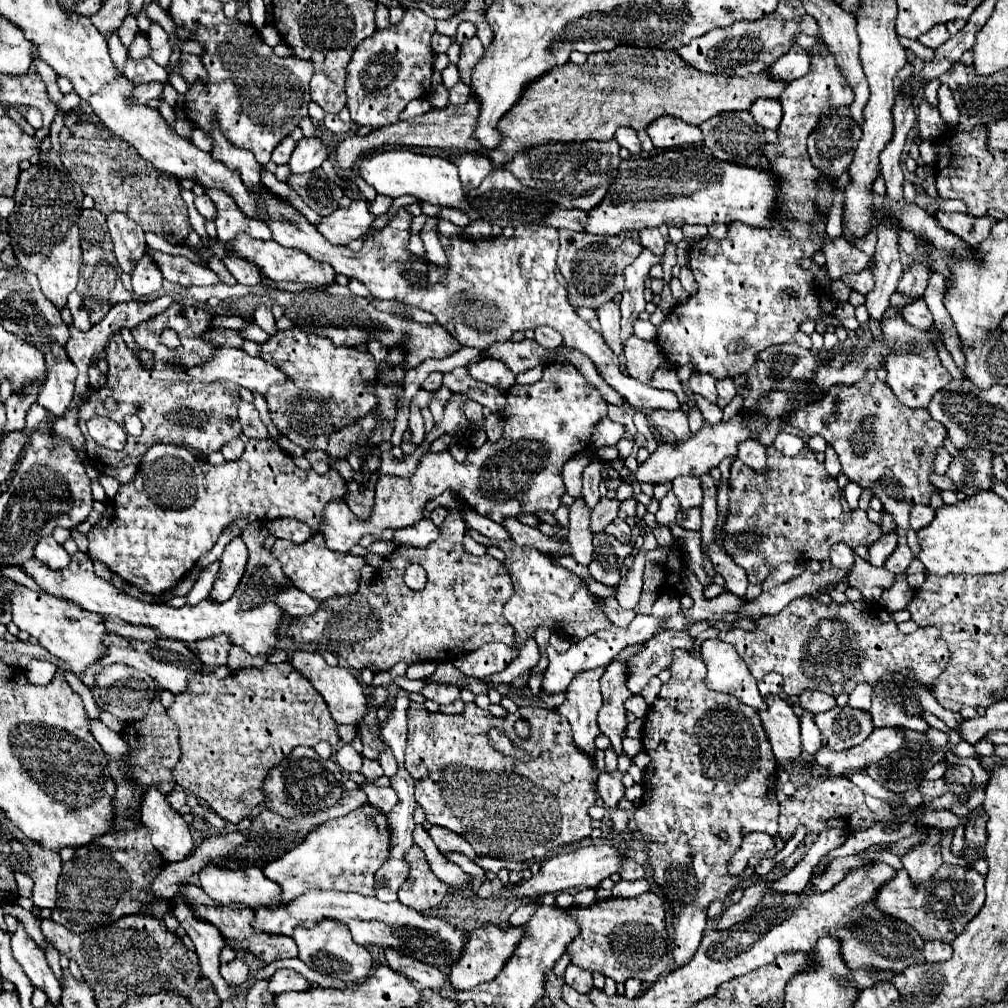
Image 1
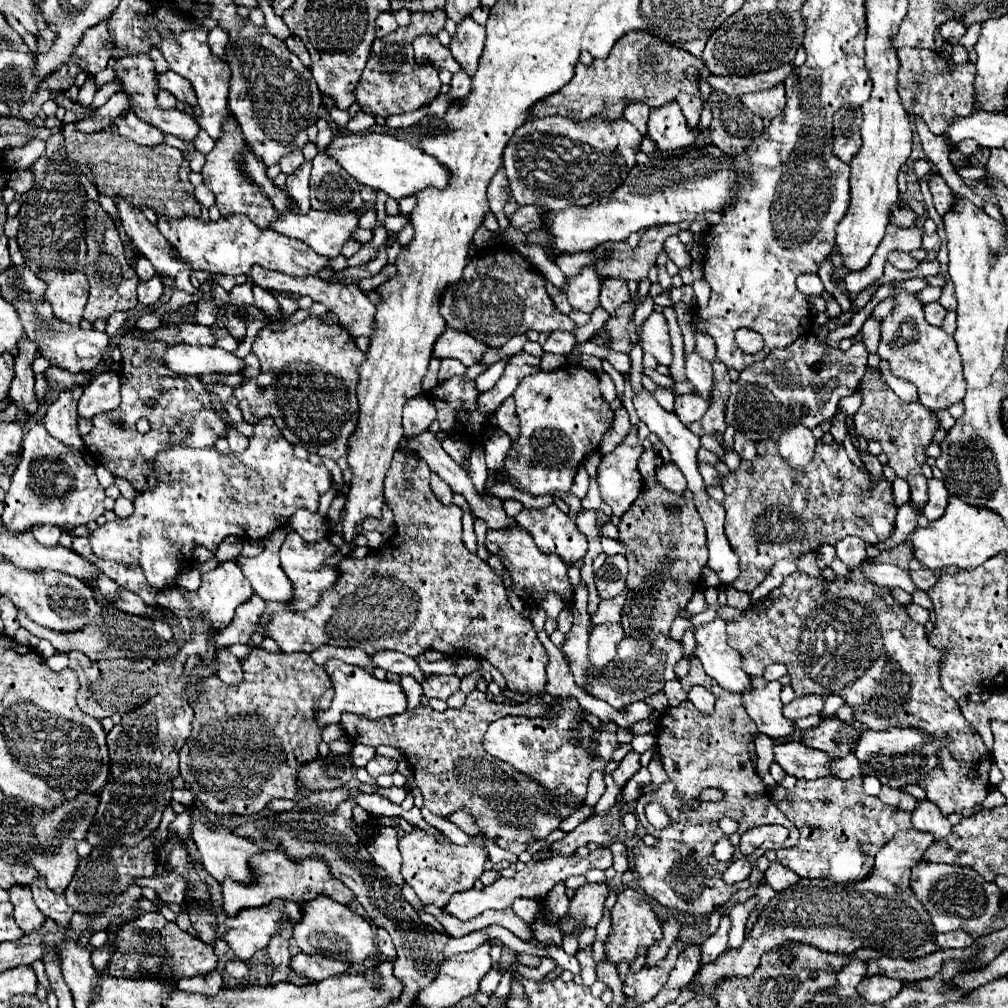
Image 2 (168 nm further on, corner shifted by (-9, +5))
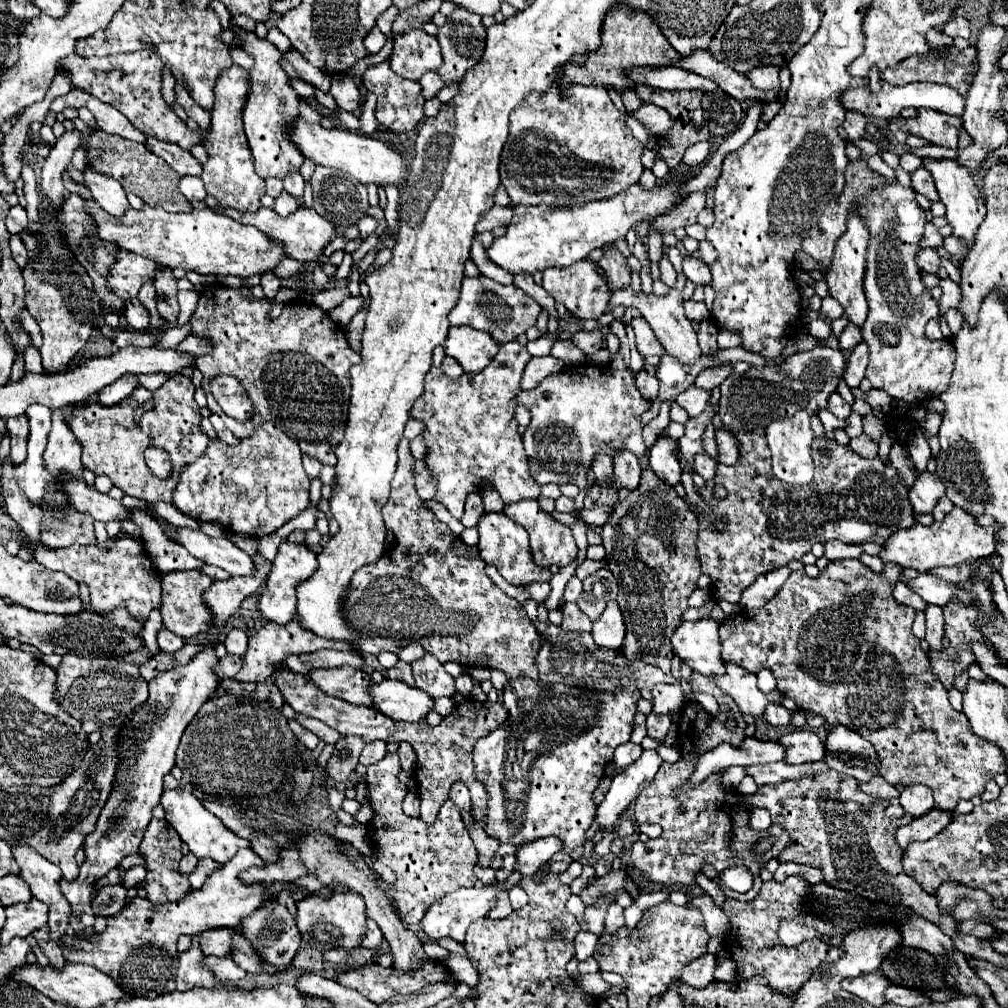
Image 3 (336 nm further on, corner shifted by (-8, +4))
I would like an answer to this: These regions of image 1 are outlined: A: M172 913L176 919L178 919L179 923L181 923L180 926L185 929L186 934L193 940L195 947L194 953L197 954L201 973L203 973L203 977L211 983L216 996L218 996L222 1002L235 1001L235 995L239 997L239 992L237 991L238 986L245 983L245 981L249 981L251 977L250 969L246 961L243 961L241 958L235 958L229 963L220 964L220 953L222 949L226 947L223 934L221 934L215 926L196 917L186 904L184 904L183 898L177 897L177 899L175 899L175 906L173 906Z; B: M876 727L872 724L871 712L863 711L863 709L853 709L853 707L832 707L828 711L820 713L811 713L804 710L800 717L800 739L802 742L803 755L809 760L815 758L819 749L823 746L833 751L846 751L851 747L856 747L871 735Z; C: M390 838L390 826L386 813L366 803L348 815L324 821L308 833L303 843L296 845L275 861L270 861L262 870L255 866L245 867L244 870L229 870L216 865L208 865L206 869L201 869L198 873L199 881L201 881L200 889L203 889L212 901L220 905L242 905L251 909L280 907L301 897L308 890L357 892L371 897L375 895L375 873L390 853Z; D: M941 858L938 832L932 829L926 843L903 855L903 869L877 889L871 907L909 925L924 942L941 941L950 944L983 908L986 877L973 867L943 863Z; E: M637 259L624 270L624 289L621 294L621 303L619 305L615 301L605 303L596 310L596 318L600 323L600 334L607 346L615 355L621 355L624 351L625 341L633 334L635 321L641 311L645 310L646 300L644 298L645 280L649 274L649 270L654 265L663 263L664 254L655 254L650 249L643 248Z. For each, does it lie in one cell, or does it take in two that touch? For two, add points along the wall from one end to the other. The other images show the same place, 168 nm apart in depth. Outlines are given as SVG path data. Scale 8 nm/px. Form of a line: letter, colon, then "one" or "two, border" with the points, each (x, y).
A: two, border (220, 964), (219, 974), (236, 989)
B: two, border (815, 714), (814, 722), (823, 745)
C: two, border (262, 869), (262, 872), (279, 886), (281, 890), (279, 898), (284, 903)
D: two, border (942, 862), (928, 881), (917, 885), (910, 881), (903, 868)
E: two, border (619, 305), (619, 337), (623, 347)

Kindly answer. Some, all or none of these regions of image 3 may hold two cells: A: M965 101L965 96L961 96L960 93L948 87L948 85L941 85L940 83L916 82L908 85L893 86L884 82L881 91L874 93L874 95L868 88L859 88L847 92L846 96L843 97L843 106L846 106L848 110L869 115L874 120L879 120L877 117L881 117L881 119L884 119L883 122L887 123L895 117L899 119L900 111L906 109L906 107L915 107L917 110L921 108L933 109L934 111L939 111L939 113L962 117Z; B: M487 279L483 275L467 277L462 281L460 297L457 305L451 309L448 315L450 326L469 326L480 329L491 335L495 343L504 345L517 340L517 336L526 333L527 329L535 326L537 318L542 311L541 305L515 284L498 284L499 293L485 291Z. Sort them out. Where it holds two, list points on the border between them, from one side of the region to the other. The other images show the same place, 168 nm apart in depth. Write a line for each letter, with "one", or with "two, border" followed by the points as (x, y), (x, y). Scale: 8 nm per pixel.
A: one
B: one

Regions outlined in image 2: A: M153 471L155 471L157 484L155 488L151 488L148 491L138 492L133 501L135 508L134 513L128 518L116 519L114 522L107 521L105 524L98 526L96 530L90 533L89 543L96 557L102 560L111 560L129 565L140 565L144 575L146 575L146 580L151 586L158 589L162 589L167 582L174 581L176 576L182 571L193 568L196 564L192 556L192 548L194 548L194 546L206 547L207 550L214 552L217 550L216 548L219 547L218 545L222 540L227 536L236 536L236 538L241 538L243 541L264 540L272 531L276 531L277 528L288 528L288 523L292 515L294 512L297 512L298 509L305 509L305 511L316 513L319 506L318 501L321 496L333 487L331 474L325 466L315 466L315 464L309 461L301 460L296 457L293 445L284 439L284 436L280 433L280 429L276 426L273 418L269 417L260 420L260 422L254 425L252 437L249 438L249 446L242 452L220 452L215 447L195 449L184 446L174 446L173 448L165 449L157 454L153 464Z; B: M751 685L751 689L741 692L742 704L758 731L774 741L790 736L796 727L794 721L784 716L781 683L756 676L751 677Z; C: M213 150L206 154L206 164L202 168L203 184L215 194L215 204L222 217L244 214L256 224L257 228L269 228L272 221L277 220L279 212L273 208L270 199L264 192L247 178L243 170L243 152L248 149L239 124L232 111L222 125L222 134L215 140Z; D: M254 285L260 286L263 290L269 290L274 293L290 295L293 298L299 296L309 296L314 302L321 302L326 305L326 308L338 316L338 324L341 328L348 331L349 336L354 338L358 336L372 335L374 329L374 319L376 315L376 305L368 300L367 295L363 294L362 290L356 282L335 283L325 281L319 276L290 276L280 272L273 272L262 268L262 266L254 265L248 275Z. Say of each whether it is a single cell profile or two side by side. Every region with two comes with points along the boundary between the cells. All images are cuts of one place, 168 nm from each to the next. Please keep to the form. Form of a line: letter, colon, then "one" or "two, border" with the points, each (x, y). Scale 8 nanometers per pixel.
A: one
B: one
C: one
D: one

